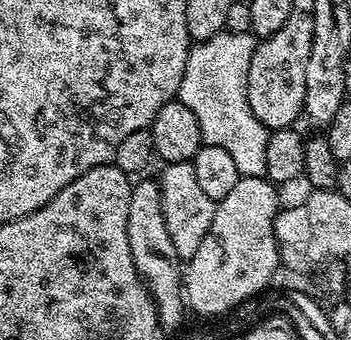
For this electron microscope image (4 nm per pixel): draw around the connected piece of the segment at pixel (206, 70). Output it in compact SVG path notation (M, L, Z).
M223 31L207 40L197 41L188 54L177 95L177 99L196 114L203 145L211 144L228 151L241 177L265 176L264 150L271 133L271 129L265 128L260 118L252 114L252 106L248 106L246 75L255 47L256 40L250 32L232 34Z

